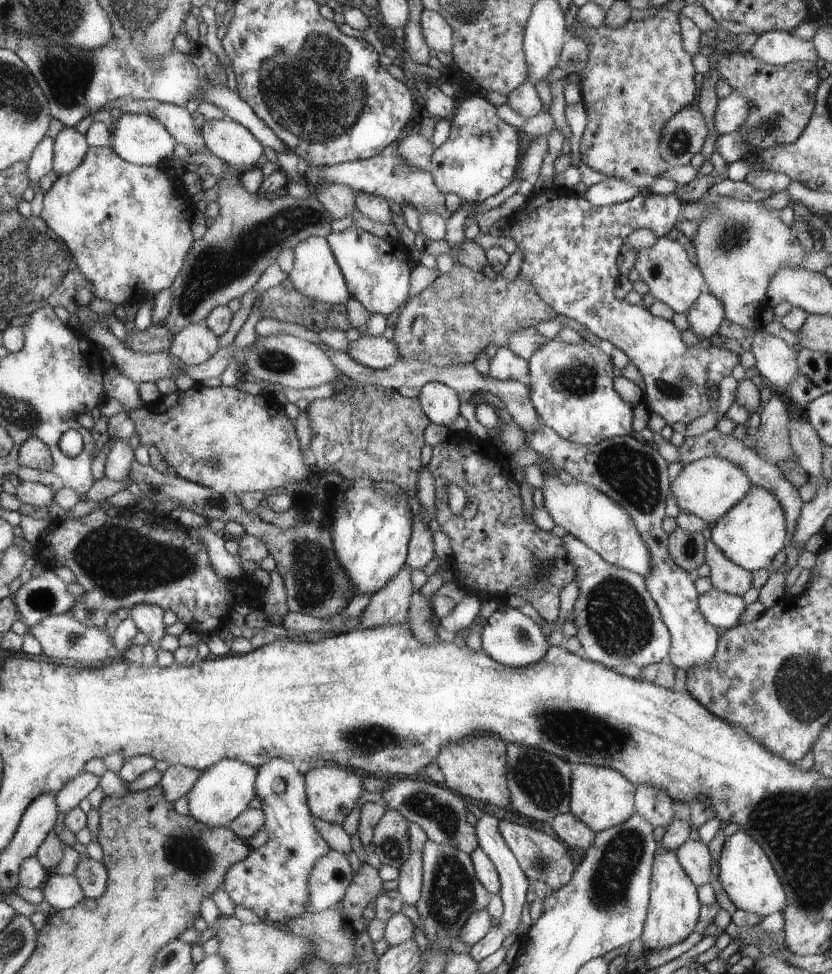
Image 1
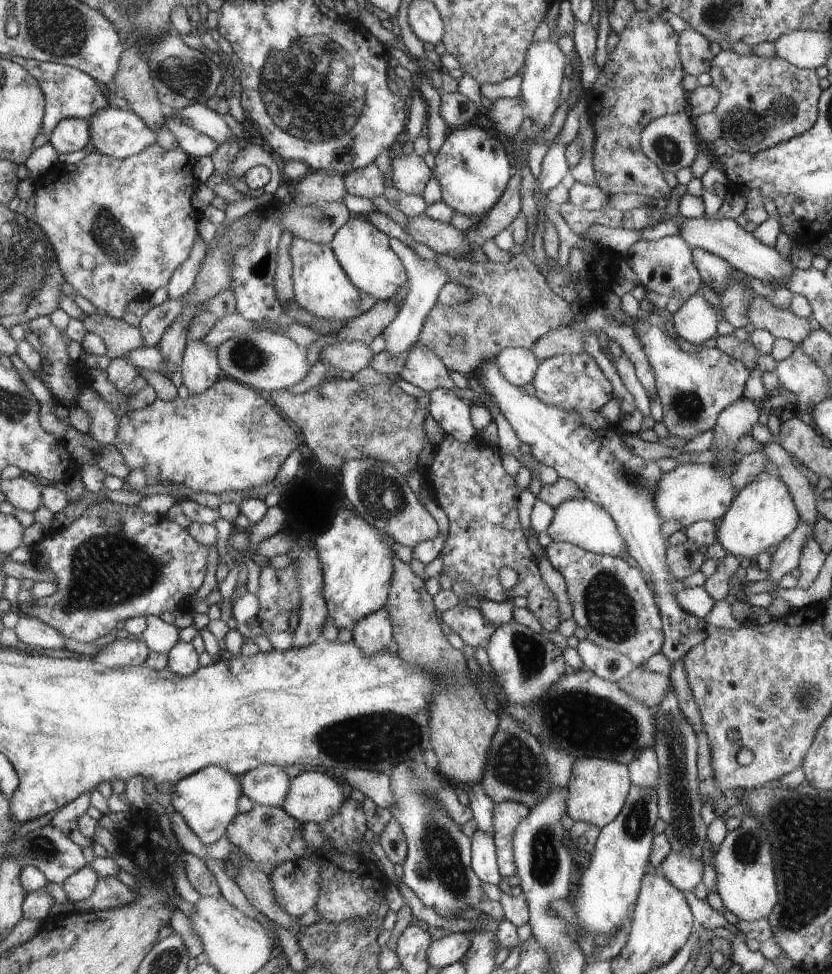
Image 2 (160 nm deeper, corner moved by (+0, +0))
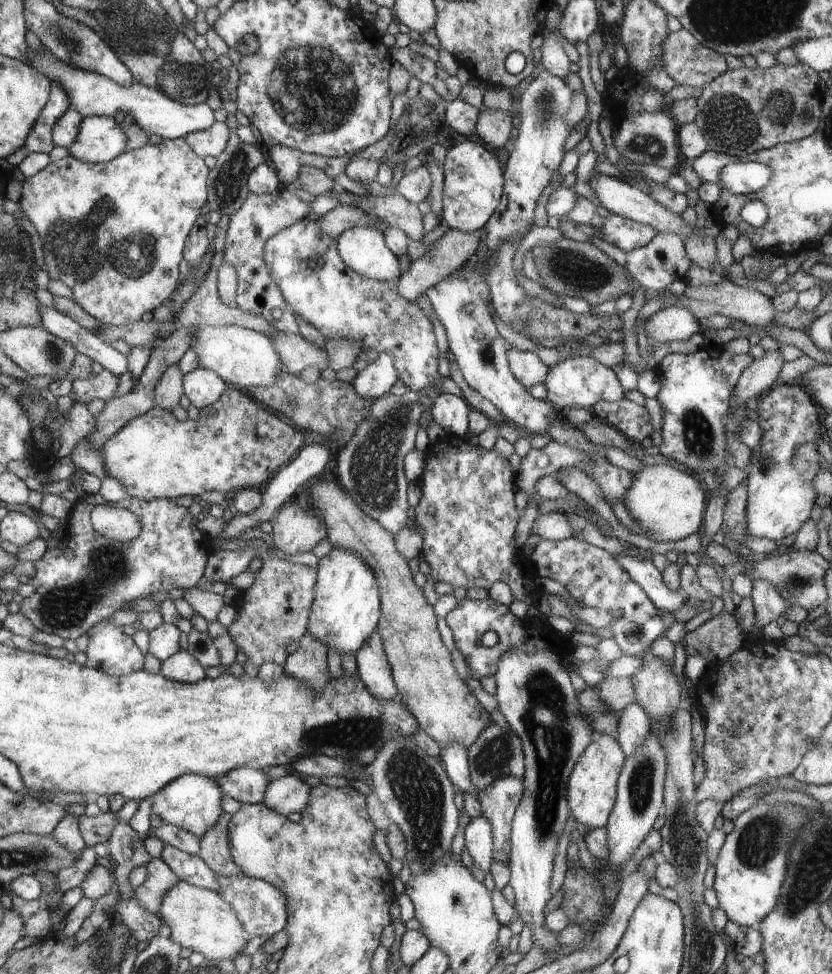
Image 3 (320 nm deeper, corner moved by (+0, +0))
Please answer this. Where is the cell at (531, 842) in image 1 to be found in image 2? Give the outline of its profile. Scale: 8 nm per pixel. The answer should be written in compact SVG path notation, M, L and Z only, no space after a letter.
M506 800L494 806L494 844L497 849L497 862L501 877L516 878L519 866L516 865L515 832L516 828L530 814L524 804Z

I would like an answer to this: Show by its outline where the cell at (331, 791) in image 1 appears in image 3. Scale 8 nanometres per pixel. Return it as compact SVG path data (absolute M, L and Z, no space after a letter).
M289 771L287 775L272 780L261 804L286 816L291 812L304 813L310 806L308 800L310 800L310 788L302 780L298 780L295 773Z

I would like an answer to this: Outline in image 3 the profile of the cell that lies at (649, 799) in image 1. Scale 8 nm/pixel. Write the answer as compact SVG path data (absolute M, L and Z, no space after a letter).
M636 701L619 712L619 728L615 737L628 756L647 739L650 725L647 712Z

